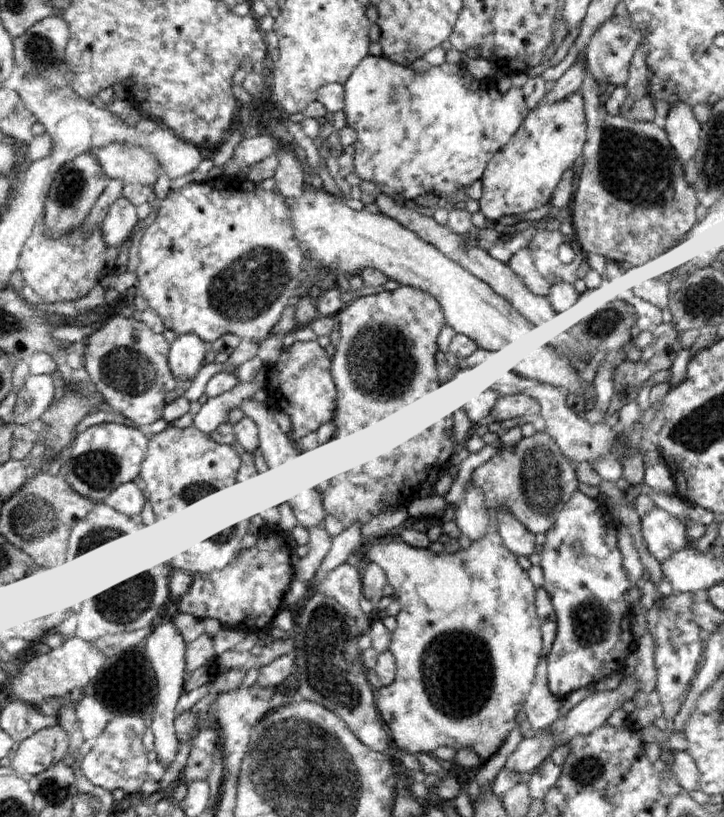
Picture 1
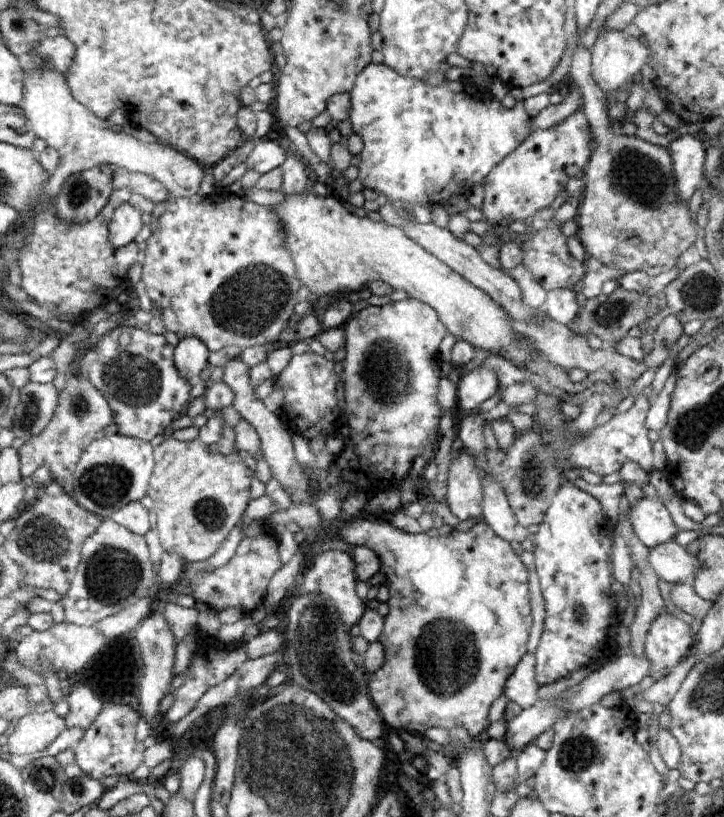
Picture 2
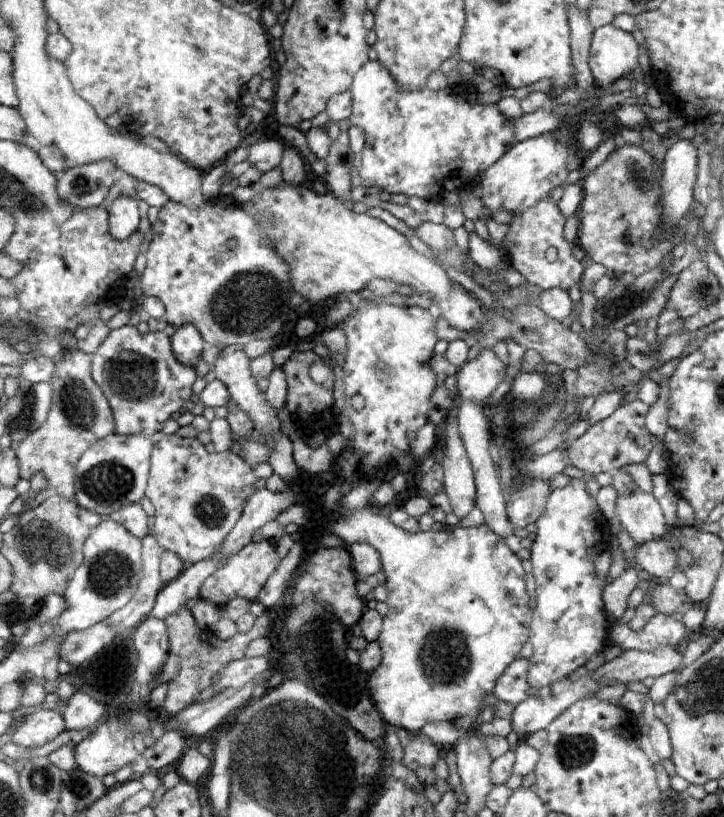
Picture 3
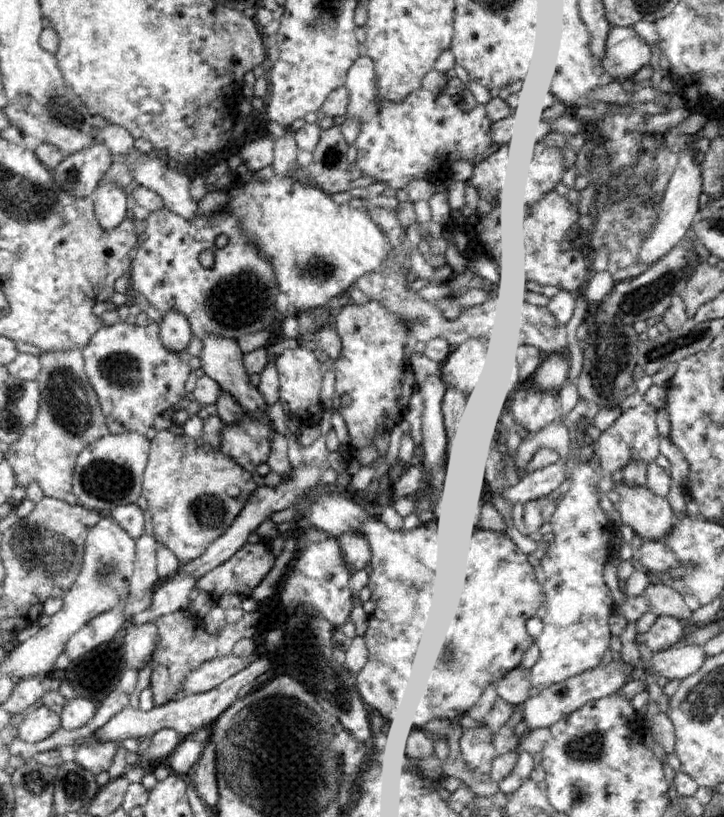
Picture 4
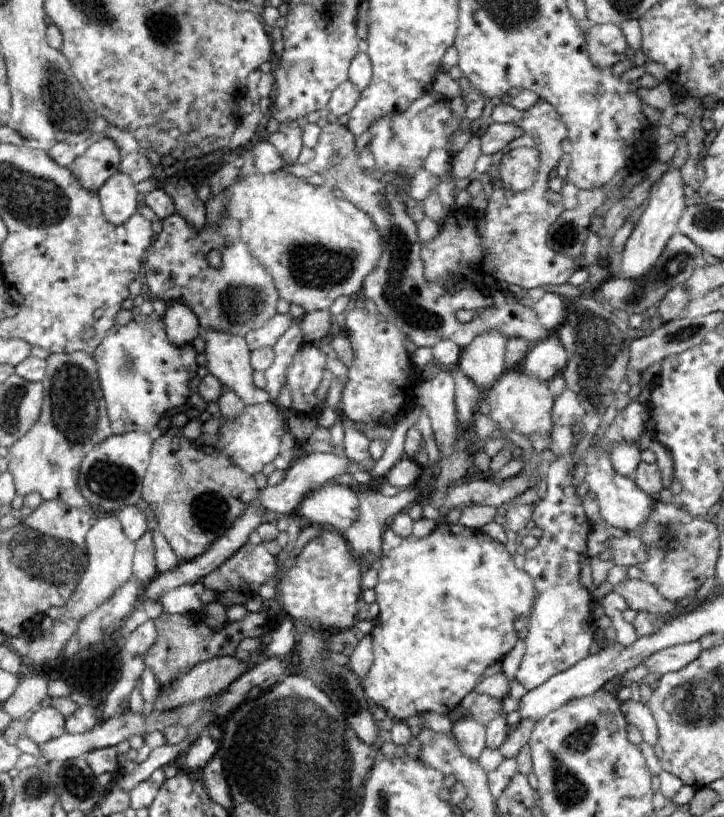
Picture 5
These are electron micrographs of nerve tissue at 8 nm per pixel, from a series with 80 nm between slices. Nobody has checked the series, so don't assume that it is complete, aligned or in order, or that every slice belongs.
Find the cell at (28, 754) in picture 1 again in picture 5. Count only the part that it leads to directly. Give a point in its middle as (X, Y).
(44, 725)

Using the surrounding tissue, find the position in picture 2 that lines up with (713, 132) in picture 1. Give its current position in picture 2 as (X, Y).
(722, 148)

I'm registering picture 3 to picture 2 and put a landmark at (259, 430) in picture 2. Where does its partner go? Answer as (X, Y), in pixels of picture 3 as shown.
(259, 430)

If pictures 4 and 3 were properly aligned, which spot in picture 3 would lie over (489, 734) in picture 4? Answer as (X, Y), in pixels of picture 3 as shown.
(482, 733)

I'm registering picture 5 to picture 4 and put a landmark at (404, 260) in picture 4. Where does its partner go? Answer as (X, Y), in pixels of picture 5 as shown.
(415, 262)

